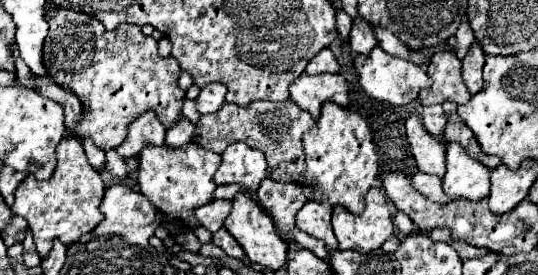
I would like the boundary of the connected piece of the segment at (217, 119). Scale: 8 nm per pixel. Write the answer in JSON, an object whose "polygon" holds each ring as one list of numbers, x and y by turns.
{"polygon":[[255,101,247,107,223,103,223,107,217,113,201,115,199,123,195,125,193,143,201,145,203,149,209,149,213,153,223,153,227,145,235,141,243,141,251,149,259,149,267,157,267,173,271,179,285,181,285,183,297,183,303,169,305,169,305,155,301,149,301,137,305,131,315,127,311,113,303,111,301,107,295,107,295,103,283,101]]}

